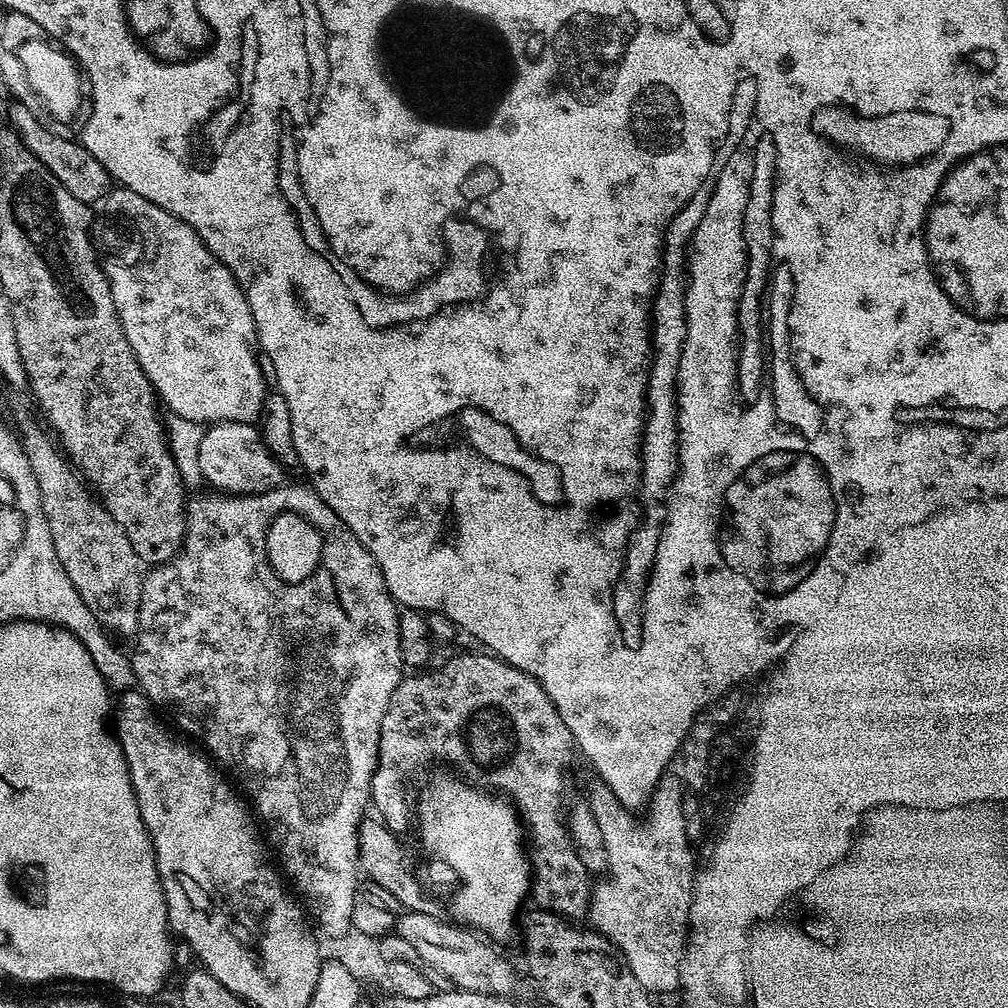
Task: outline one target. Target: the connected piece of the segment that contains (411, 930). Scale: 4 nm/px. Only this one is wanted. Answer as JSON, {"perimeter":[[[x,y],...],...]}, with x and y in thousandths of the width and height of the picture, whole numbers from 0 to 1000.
{"perimeter":[[[402,904],[393,914],[392,928],[409,936],[421,957],[440,967],[455,983],[507,989],[512,980],[512,964],[508,961],[507,954],[502,949],[495,948],[488,941],[491,939],[471,924],[452,915],[443,917],[437,912],[436,908]]]}

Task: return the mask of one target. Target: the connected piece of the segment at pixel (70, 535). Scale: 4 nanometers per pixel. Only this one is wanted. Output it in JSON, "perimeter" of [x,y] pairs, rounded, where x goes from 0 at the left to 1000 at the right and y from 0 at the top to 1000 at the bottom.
{"perimeter":[[[16,391],[12,397],[11,420],[30,458],[30,466],[34,466],[58,558],[62,558],[62,565],[65,565],[69,577],[73,577],[73,585],[77,585],[81,597],[89,601],[99,620],[116,632],[134,632],[139,622],[139,594],[144,573],[144,568],[139,567],[141,558],[137,550],[133,550],[133,542],[129,542],[129,534],[125,534],[121,522],[117,522],[98,495],[83,486],[82,477],[51,437],[37,410],[30,401],[28,406],[27,399],[20,393]]]}

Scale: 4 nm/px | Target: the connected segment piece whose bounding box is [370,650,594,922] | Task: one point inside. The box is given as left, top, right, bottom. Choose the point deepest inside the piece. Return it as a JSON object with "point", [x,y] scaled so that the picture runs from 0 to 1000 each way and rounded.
{"point":[491,718]}

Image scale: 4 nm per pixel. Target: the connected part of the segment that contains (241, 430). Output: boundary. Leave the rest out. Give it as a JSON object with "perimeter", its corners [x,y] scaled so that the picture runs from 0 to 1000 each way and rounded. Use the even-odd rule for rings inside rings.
{"perimeter":[[[220,420],[203,426],[202,433],[197,438],[196,458],[199,475],[204,480],[212,482],[213,487],[227,491],[253,491],[266,488],[270,484],[277,483],[284,474],[279,457],[263,441],[260,435],[254,433],[254,425],[251,420]]]}

